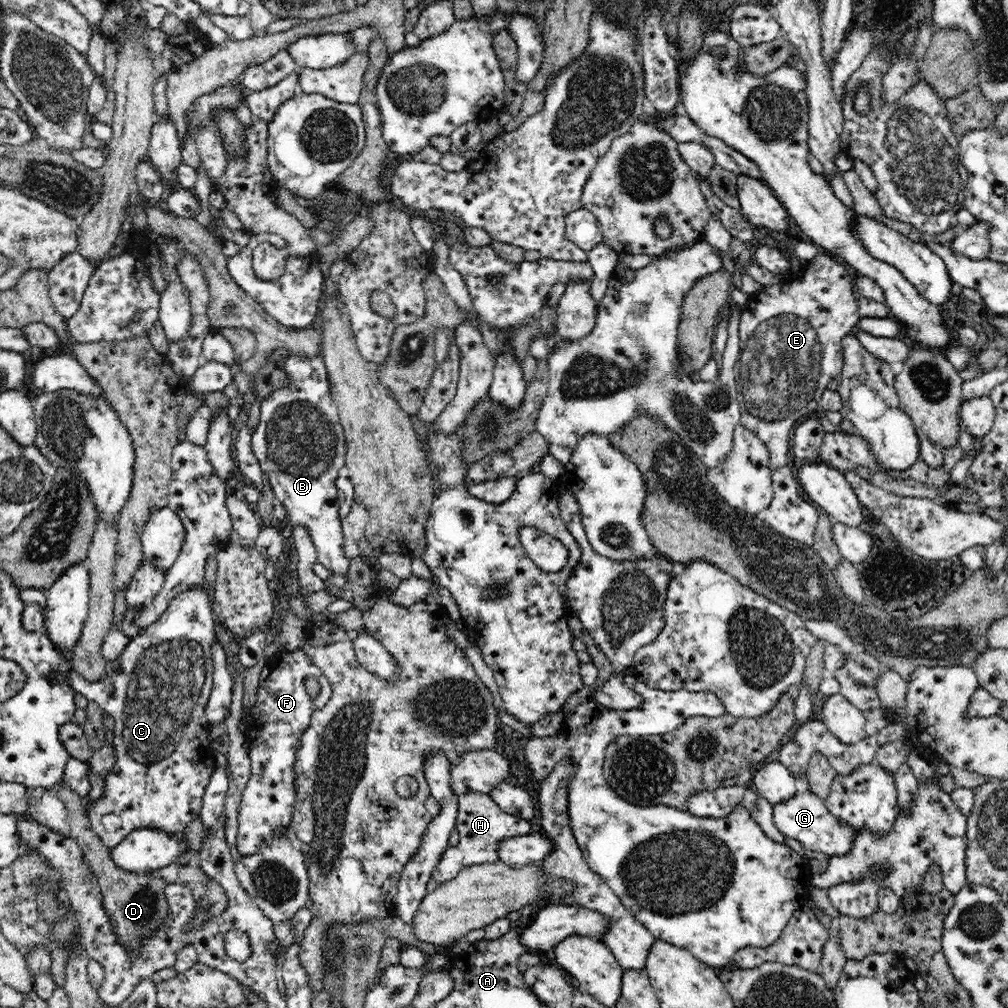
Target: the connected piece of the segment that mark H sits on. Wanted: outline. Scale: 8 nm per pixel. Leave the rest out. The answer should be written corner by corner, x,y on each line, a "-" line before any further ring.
476,792
459,796
456,830
459,832
460,842
442,854
440,862
432,873
431,877
438,884
452,880
463,868
497,862
502,842
532,832
529,820
522,820
511,813
503,812
490,795

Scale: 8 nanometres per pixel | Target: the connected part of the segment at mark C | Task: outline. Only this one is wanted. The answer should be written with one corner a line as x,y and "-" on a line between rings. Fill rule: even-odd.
203,585
176,595
156,622
142,630
140,636
129,640
120,656
107,663
105,675
99,683
110,690
82,690
83,678
73,668
66,678
76,693
98,702
104,714
112,716
115,722
109,743
112,744
116,764
105,777
102,796
93,799
88,808
91,828
109,850
118,846
134,829
167,830
181,835
188,823
199,818
203,797
216,767
215,750
210,744
211,727
205,717
205,708
214,680
212,644
218,640
215,631
218,622
204,589
-
106,814
120,818
122,824
118,830
110,832
104,828
102,818

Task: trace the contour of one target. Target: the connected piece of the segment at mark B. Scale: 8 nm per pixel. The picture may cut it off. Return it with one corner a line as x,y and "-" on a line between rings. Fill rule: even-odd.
292,355
284,362
284,373
290,377
290,384
273,390
268,398
261,401
261,419
252,432
252,452
260,463
261,470
268,476
275,500
283,503
287,512
289,526
305,526
317,550
317,562
328,569
325,590
338,594
348,582
350,559
343,549
343,528
339,512
336,479
338,470
344,466
345,435
339,421
336,401
331,395
331,382
323,356
305,358

